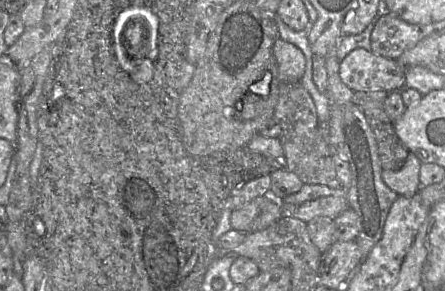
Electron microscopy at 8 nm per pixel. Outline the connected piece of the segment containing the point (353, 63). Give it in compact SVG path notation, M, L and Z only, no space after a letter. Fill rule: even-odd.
M357 48L339 63L342 82L353 91L401 91L405 88L405 68L397 60Z

